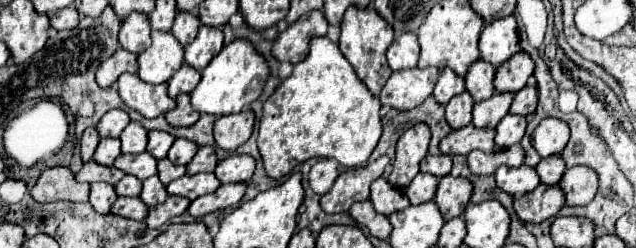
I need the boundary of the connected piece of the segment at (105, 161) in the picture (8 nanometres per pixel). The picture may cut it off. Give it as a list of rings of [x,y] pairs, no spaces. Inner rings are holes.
[[[100,139],[94,153],[94,161],[110,167],[118,155],[120,155],[120,139]]]

